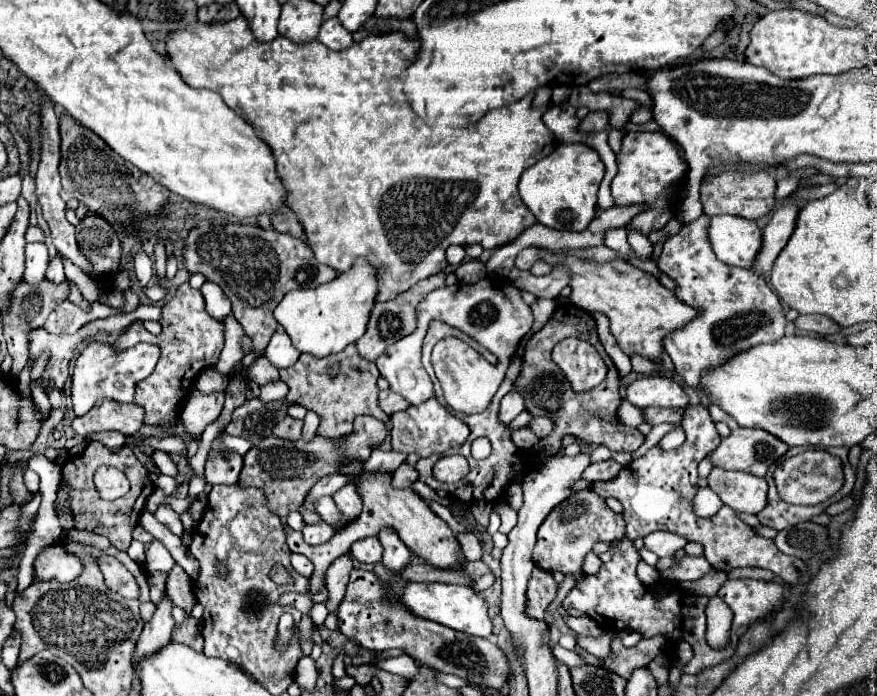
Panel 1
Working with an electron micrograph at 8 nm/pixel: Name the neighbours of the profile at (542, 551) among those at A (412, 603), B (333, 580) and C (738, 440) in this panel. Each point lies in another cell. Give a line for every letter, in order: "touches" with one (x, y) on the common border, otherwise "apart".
A: apart
B: apart
C: apart

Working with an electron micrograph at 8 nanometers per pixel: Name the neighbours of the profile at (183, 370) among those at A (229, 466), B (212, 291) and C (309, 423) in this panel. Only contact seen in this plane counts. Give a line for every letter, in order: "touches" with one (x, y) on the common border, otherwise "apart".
A: apart
B: touches (206, 310)
C: apart

